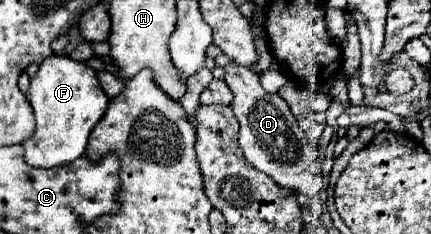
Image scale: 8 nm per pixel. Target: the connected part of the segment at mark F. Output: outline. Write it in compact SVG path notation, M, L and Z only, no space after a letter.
M53 54L31 78L27 98L35 114L35 134L25 140L25 162L35 168L55 168L79 158L87 148L87 138L109 108L111 98L103 92L97 72L85 62Z

